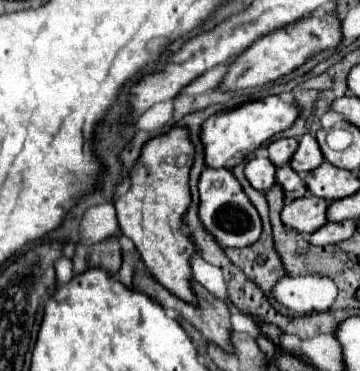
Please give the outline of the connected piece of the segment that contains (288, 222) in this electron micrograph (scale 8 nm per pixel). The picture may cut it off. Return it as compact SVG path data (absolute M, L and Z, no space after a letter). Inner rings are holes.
M306 195L302 199L286 203L286 207L282 209L282 221L284 221L284 225L288 229L314 233L322 225L328 223L326 221L326 209L328 209L328 205L330 203L324 197Z

